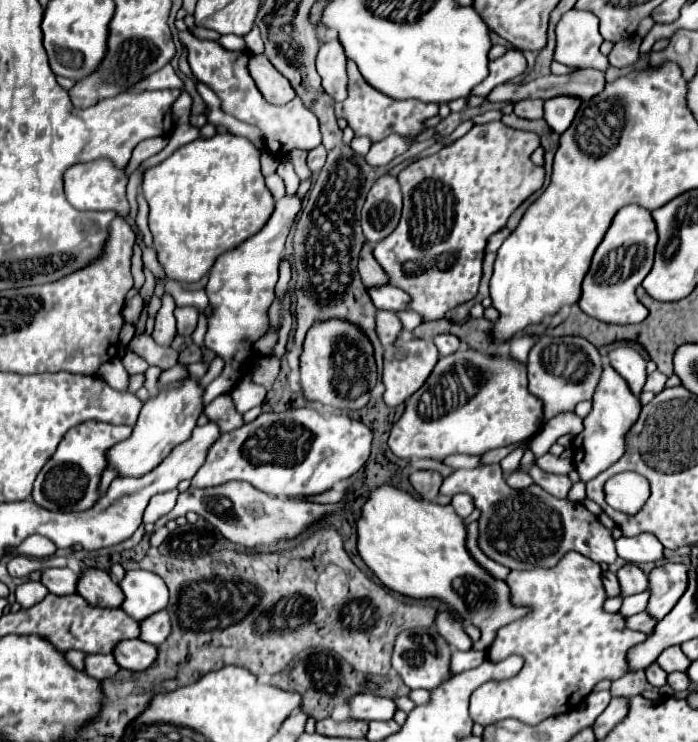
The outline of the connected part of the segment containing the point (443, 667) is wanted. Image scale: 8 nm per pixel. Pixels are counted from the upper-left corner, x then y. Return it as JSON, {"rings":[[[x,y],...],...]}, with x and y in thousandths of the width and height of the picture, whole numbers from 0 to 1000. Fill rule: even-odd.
{"rings":[[[623,846],[577,849],[569,857],[560,895],[589,930],[597,930],[597,927],[620,930],[632,925],[640,914],[646,914],[646,900],[643,900],[646,898],[646,871]]]}

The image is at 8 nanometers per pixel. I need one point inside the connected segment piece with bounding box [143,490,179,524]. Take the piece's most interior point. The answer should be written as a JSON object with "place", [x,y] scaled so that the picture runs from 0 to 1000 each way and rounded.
{"place":[229,679]}

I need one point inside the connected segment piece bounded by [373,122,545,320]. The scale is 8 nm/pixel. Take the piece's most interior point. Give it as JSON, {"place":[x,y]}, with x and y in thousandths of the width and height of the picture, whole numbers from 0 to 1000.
{"place":[649,271]}

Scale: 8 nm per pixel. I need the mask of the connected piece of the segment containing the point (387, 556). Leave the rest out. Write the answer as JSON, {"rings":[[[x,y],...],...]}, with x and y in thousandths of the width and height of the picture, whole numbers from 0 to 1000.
{"rings":[[[546,655],[529,666],[529,674],[520,679],[520,695],[511,704],[514,720],[514,747],[520,757],[540,774],[540,779],[563,798],[595,809],[623,806],[646,817],[663,836],[683,844],[692,854],[695,873],[701,873],[709,863],[715,846],[752,833],[761,822],[758,817],[738,817],[732,811],[732,795],[723,782],[706,779],[695,765],[689,765],[675,744],[669,741],[669,706],[649,682],[629,682],[623,677],[612,677],[603,671],[592,671],[589,666],[566,658],[566,655]]]}

